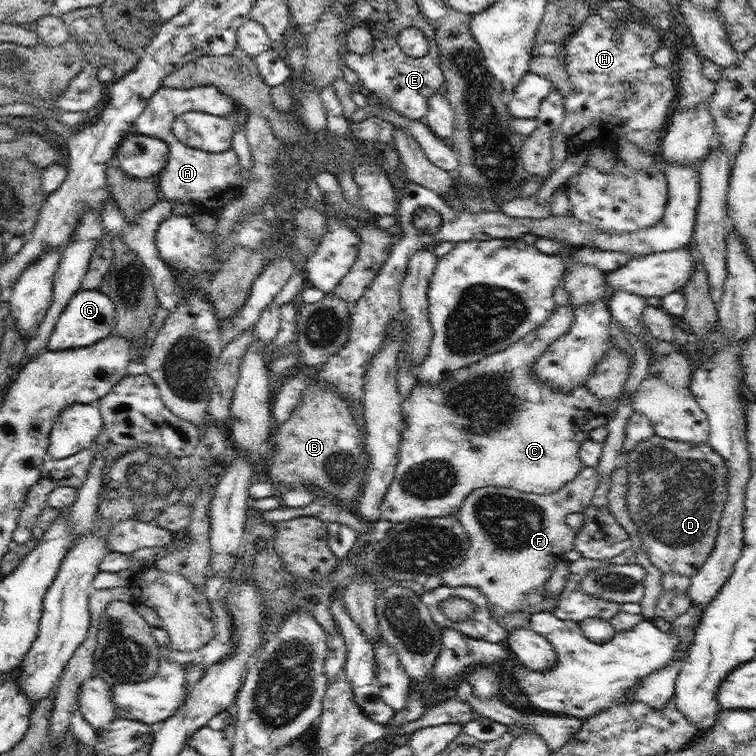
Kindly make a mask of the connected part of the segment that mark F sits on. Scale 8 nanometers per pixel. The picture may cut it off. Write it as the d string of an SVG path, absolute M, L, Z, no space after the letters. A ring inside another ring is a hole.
M583 466L574 480L556 492L543 495L504 487L472 490L456 514L468 534L470 548L456 568L440 575L443 584L478 588L496 622L508 613L551 612L558 607L558 598L550 598L544 589L556 564L574 549L576 537L576 531L566 522L566 515L584 511L598 484L600 474L596 467Z

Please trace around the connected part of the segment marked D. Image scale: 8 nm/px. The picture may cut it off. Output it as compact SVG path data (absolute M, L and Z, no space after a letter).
M655 434L646 440L640 441L636 447L628 453L626 467L628 469L626 506L630 517L632 517L632 522L636 525L638 535L640 535L640 540L642 541L641 547L648 555L650 562L652 562L661 573L676 572L689 577L696 574L696 572L700 570L700 567L706 562L706 559L708 559L708 555L712 553L712 549L714 549L716 535L720 532L718 525L720 525L720 519L722 519L722 515L724 515L724 503L726 503L726 499L728 499L728 469L724 468L722 456L720 456L708 442L692 445L686 442L665 439Z

